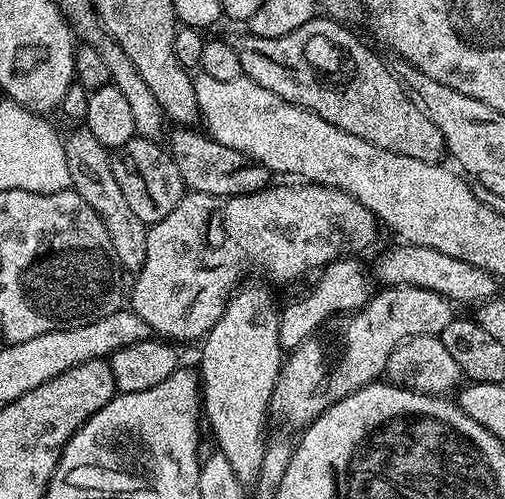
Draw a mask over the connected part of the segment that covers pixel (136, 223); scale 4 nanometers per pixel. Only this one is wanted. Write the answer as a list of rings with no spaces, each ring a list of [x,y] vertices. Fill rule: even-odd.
[[[83,125],[77,127],[77,131],[70,132],[64,139],[66,165],[70,168],[70,181],[72,182],[71,190],[76,191],[78,197],[82,197],[82,201],[86,201],[86,205],[90,205],[90,209],[94,209],[94,213],[98,213],[98,217],[102,217],[102,221],[106,225],[106,233],[110,233],[110,245],[114,245],[114,253],[118,257],[121,268],[128,273],[140,271],[142,265],[146,265],[146,237],[149,224],[144,223],[142,217],[137,217],[134,214],[134,209],[130,209],[118,181],[114,181],[112,155],[109,148],[103,147],[87,127]]]

